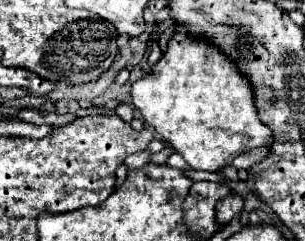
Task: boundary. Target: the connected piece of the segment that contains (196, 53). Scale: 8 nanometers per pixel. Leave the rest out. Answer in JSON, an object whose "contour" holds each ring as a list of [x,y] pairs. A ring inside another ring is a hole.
{"contour":[[[175,32],[153,72],[131,86],[131,98],[145,124],[153,126],[193,170],[219,172],[235,156],[273,142],[271,130],[259,120],[249,80],[205,38]]]}

